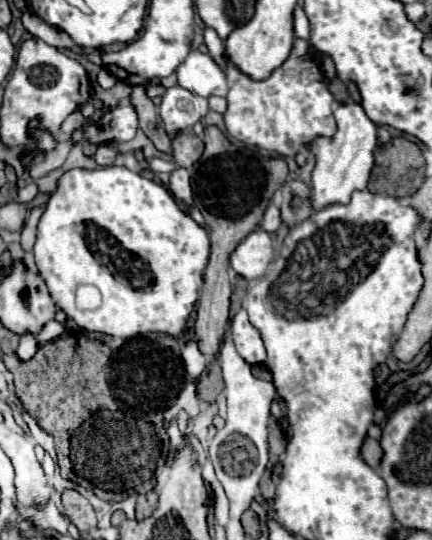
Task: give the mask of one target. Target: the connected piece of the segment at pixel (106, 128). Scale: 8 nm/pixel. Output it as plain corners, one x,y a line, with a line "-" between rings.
130,100
120,102
118,106
112,106
104,112
100,122
86,124
72,132
72,142
80,144
82,140
88,140
96,146
112,146
116,148
122,142
128,142
136,136
138,130
138,116
136,108
130,104

